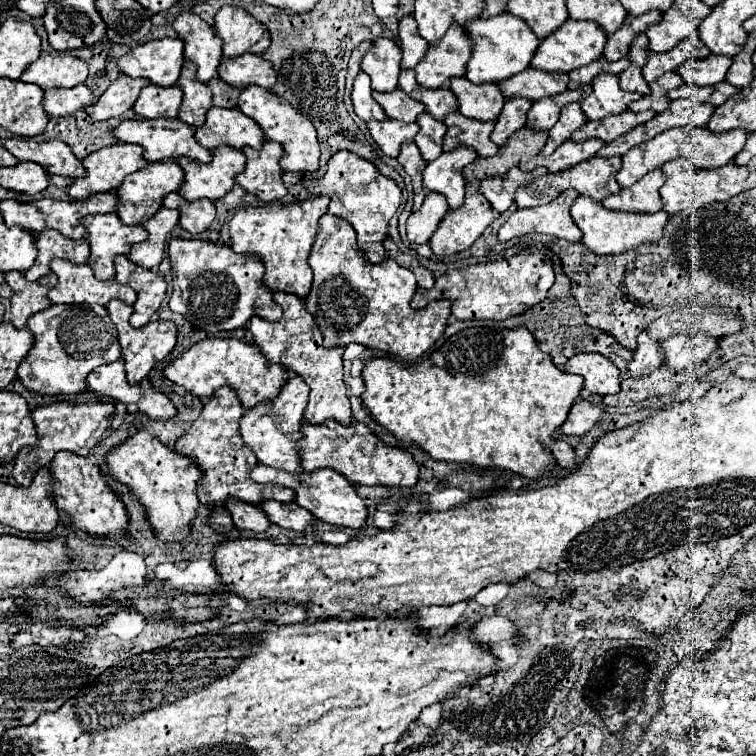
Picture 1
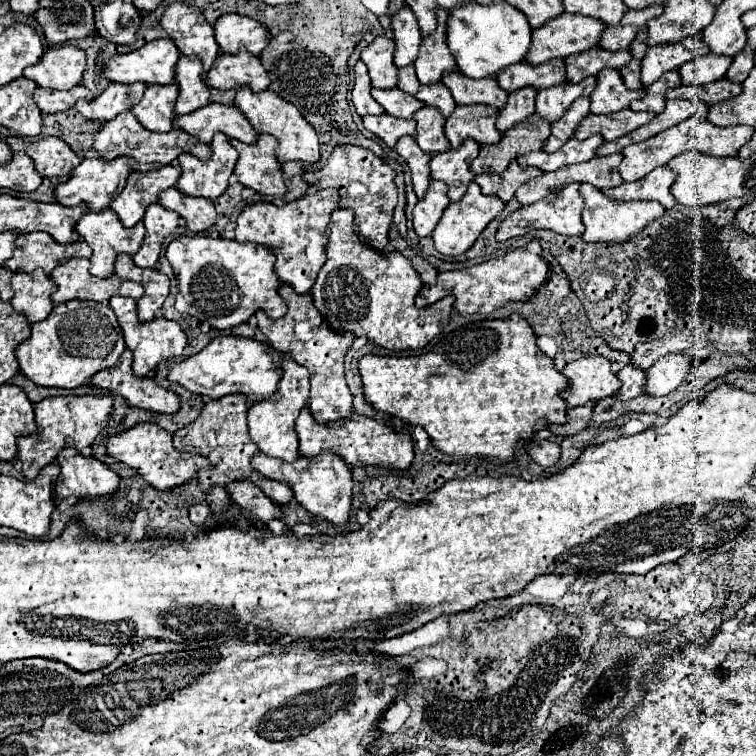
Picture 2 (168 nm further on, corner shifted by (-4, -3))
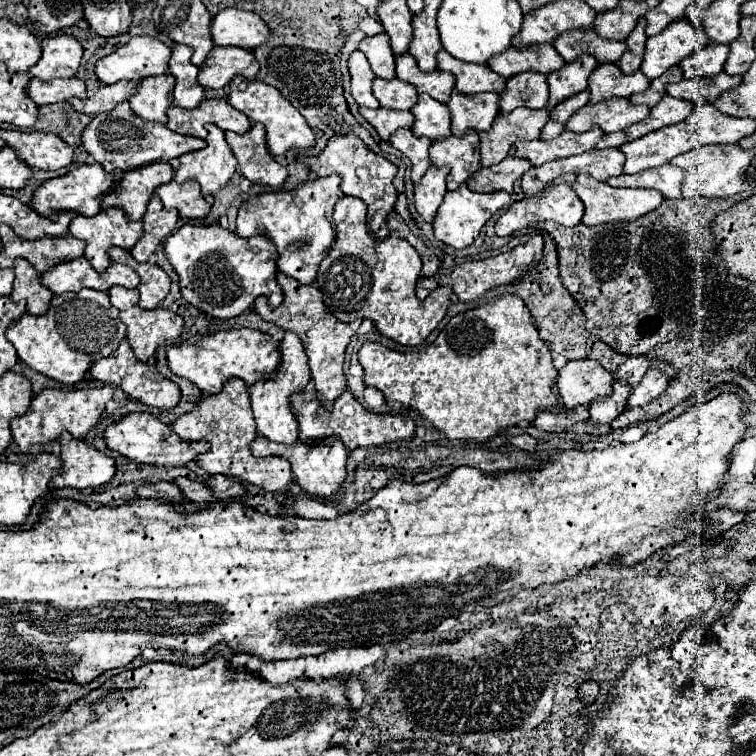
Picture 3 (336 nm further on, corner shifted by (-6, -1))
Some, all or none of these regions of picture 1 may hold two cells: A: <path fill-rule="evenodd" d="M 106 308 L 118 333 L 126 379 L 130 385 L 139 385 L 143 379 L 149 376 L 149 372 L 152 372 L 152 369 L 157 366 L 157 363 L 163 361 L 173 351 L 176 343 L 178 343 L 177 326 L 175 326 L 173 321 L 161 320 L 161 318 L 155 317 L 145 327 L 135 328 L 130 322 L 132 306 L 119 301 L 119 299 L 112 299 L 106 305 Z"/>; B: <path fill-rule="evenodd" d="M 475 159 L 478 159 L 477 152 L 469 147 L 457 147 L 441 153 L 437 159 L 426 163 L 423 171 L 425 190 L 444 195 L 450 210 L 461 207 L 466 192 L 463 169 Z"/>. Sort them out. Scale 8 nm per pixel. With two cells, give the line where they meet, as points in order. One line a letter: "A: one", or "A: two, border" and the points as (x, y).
A: one
B: one

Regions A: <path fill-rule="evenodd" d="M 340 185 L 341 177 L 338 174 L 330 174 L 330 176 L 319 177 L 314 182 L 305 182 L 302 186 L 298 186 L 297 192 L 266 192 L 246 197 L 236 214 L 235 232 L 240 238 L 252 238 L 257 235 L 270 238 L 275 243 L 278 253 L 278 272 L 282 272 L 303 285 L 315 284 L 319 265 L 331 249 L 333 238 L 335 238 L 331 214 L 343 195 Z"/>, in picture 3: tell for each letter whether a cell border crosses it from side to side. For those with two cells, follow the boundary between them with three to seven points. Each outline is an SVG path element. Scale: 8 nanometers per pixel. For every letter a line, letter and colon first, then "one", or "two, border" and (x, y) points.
A: one

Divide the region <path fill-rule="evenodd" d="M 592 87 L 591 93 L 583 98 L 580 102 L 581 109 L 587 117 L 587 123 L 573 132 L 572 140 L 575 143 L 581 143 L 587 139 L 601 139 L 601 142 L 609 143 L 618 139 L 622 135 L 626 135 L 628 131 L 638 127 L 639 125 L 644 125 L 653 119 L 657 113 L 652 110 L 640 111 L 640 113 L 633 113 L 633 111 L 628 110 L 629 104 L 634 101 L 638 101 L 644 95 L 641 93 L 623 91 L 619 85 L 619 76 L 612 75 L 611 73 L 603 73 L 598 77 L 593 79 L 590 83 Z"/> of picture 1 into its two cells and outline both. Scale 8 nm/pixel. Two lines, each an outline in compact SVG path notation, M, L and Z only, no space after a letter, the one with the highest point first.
M611 73L595 77L590 84L591 93L580 102L583 113L590 121L600 121L604 117L628 111L629 104L644 97L641 93L623 91L619 76Z
M628 110L618 115L611 115L604 117L600 121L590 121L573 132L572 140L575 143L581 143L587 139L601 139L601 142L609 143L618 139L622 135L626 135L628 131L644 125L657 115L655 111L647 110L640 111L640 113L633 113Z

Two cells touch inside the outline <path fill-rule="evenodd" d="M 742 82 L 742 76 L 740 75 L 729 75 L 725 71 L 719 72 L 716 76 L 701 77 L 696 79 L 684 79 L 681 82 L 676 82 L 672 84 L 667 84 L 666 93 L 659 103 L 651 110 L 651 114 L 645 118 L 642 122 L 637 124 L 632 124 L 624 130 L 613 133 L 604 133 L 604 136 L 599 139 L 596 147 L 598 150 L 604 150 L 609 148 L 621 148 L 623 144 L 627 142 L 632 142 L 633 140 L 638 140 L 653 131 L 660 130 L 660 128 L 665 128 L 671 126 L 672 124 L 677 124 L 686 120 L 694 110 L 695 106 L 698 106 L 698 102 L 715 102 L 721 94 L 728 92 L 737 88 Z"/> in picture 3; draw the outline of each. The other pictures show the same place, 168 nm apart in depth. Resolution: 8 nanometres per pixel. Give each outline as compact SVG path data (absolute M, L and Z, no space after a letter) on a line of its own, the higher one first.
M725 71L716 76L684 79L681 82L667 84L666 93L674 98L691 101L694 106L698 102L715 102L721 94L737 88L742 82L742 76L729 75Z
M667 95L659 100L659 103L651 110L651 114L642 122L632 124L624 130L613 133L604 133L604 136L599 139L596 147L598 150L609 148L621 148L623 144L638 140L653 131L660 130L686 120L694 110L694 105L691 101L674 98Z

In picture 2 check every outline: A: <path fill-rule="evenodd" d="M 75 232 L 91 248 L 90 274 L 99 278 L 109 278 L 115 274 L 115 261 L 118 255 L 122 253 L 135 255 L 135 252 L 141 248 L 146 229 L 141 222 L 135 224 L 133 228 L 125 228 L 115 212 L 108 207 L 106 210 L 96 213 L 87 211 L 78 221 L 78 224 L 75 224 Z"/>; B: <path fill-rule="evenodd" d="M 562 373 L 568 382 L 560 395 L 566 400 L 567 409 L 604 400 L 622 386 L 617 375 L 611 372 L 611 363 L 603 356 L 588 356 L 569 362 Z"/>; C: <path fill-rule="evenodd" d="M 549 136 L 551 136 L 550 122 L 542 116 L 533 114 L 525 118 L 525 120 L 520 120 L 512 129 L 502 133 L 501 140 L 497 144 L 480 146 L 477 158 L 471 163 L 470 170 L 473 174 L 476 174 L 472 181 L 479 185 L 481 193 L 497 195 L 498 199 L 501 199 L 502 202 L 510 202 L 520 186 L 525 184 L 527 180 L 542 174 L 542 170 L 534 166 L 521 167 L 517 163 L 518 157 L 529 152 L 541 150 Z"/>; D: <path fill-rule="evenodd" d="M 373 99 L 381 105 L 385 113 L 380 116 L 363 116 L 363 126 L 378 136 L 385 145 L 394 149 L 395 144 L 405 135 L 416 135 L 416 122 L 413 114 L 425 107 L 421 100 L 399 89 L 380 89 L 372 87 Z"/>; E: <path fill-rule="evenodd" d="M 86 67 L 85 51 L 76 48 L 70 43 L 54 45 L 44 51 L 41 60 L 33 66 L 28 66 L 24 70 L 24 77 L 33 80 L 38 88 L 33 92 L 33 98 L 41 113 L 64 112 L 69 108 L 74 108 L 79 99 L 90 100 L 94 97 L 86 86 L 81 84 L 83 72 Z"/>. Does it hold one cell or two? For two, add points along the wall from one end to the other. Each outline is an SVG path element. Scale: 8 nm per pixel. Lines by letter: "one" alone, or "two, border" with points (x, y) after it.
A: one
B: one
C: two, border (516, 160), (514, 158), (503, 171), (498, 173), (487, 172), (476, 175)
D: two, border (385, 113), (398, 117), (411, 119)
E: two, border (79, 83), (66, 89), (38, 87)

